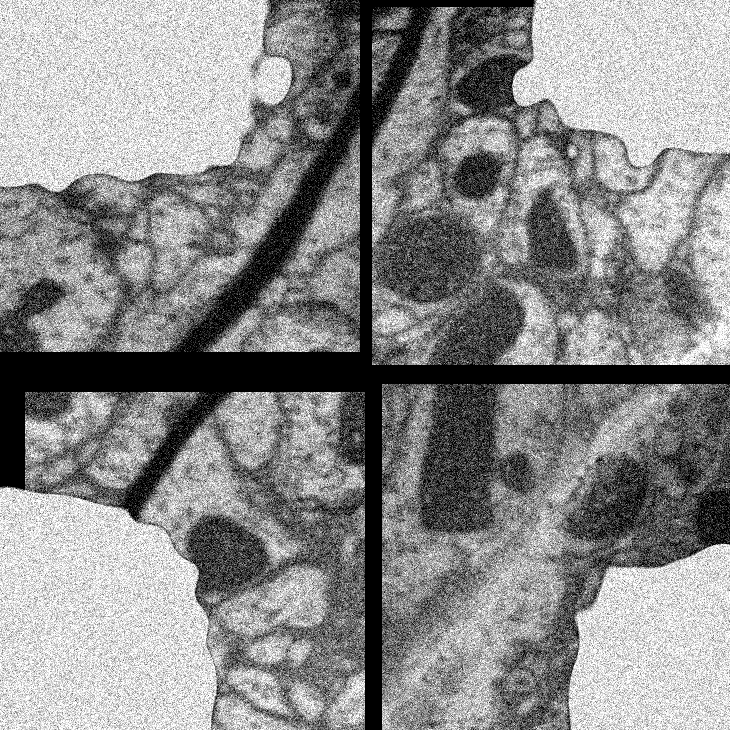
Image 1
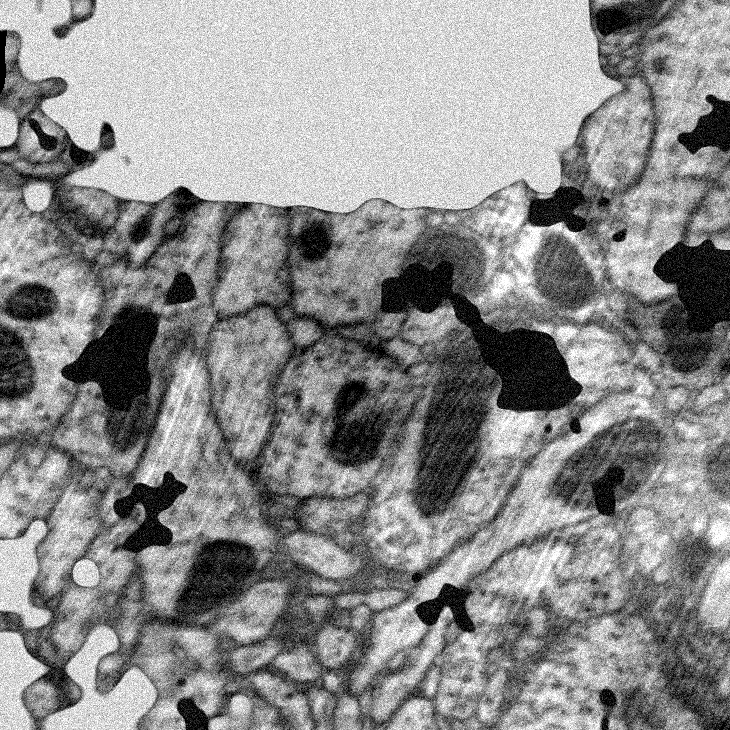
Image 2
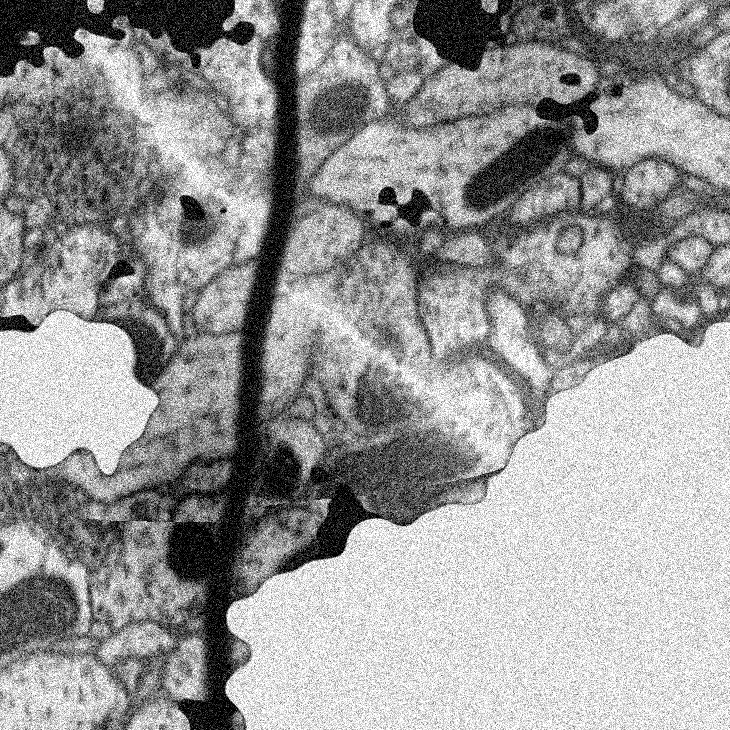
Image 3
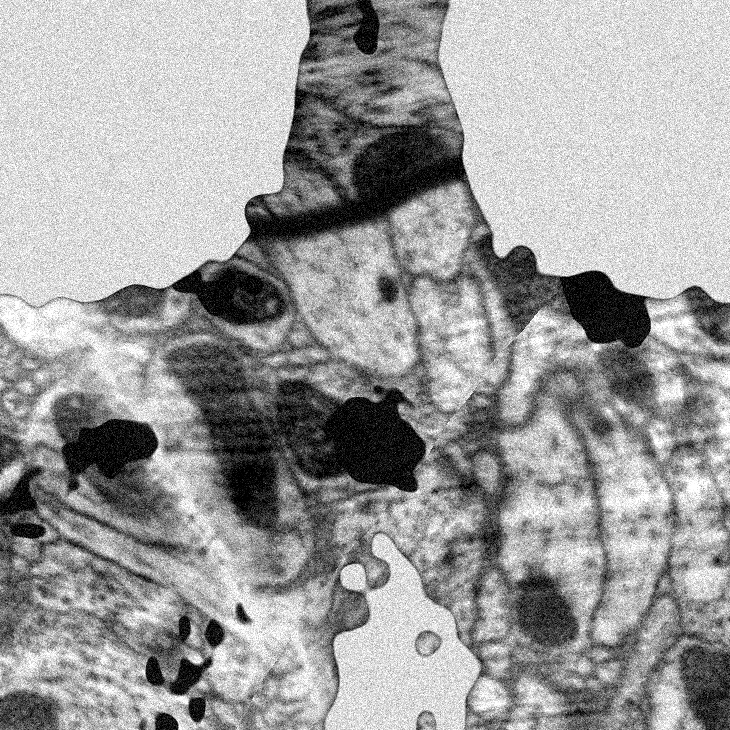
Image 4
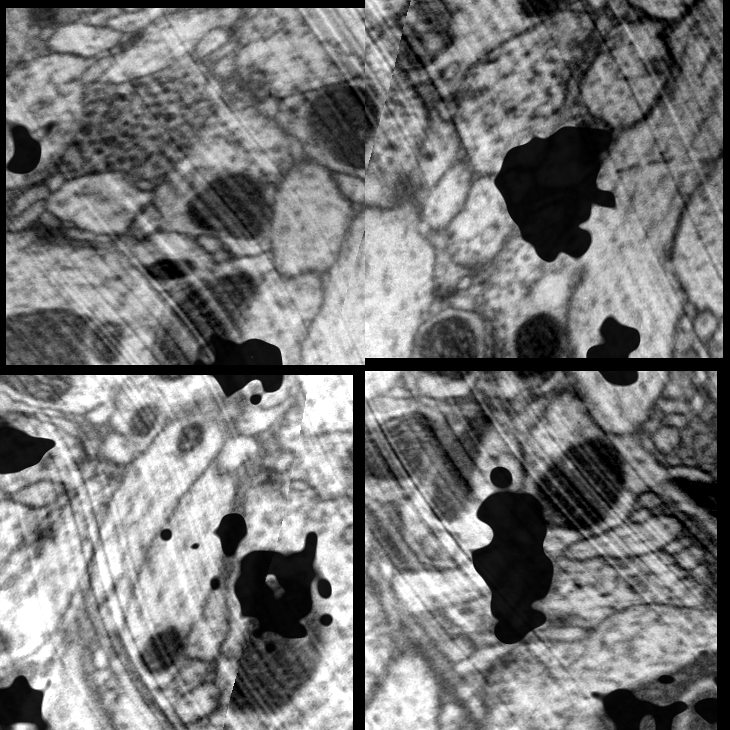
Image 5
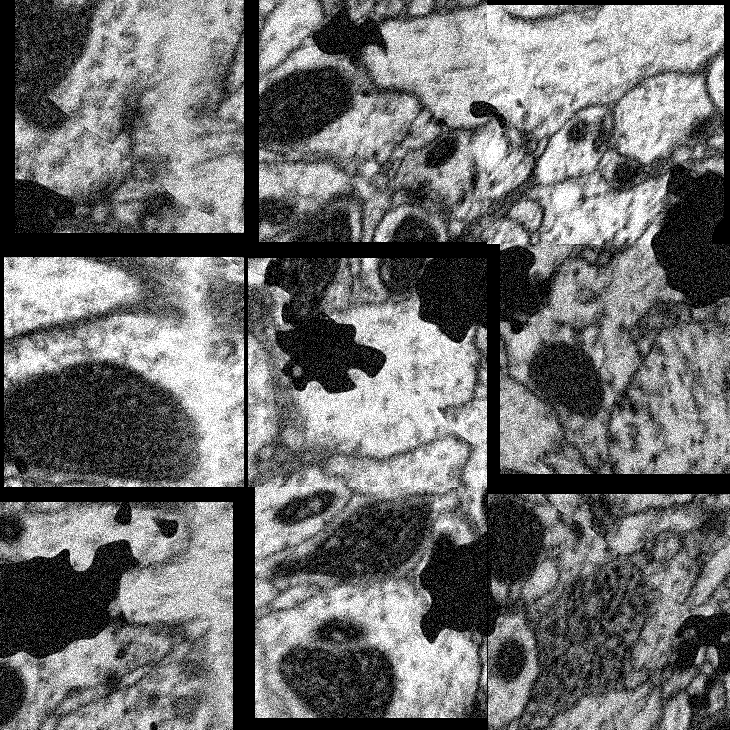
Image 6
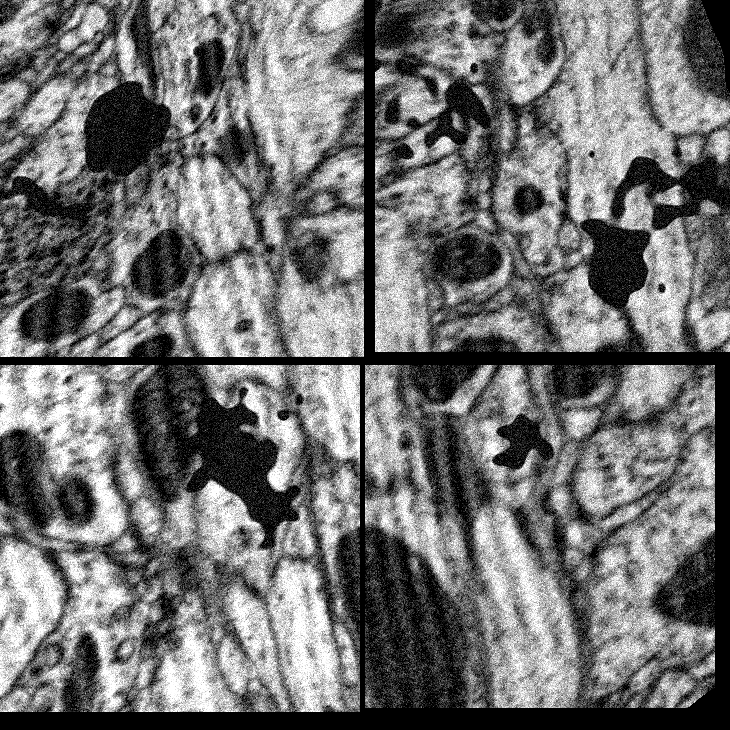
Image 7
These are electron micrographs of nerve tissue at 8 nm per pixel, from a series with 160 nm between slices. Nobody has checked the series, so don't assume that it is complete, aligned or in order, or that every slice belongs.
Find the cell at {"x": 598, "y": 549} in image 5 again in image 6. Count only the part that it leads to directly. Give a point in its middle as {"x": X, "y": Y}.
{"x": 291, "y": 21}

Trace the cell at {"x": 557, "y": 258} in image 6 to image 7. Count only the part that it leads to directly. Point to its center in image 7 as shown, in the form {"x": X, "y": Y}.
{"x": 422, "y": 98}

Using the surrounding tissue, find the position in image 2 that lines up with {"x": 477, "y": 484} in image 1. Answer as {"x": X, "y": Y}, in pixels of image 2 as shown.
{"x": 457, "y": 474}

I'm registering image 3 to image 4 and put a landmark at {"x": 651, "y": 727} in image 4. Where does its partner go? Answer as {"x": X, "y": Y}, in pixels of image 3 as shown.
{"x": 655, "y": 32}

